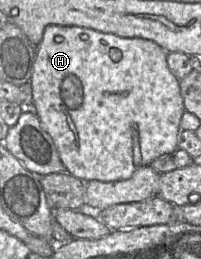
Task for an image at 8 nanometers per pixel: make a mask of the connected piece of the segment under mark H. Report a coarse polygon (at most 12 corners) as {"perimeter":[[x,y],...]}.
{"perimeter":[[48,25],[30,83],[67,172],[127,180],[178,149],[154,41]]}

